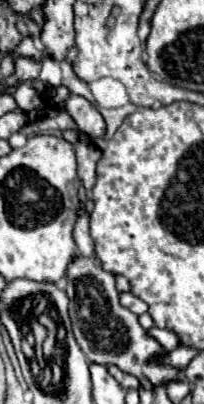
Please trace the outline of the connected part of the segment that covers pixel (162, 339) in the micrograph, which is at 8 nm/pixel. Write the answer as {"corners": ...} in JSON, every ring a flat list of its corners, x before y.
{"corners":[[155,326,155,328,151,328,149,332,151,332,151,336,155,336,155,340,159,340,159,344,161,344,165,350,175,350,175,348,181,346,179,336,177,336,175,332,171,332,171,330,157,328,157,326]]}

